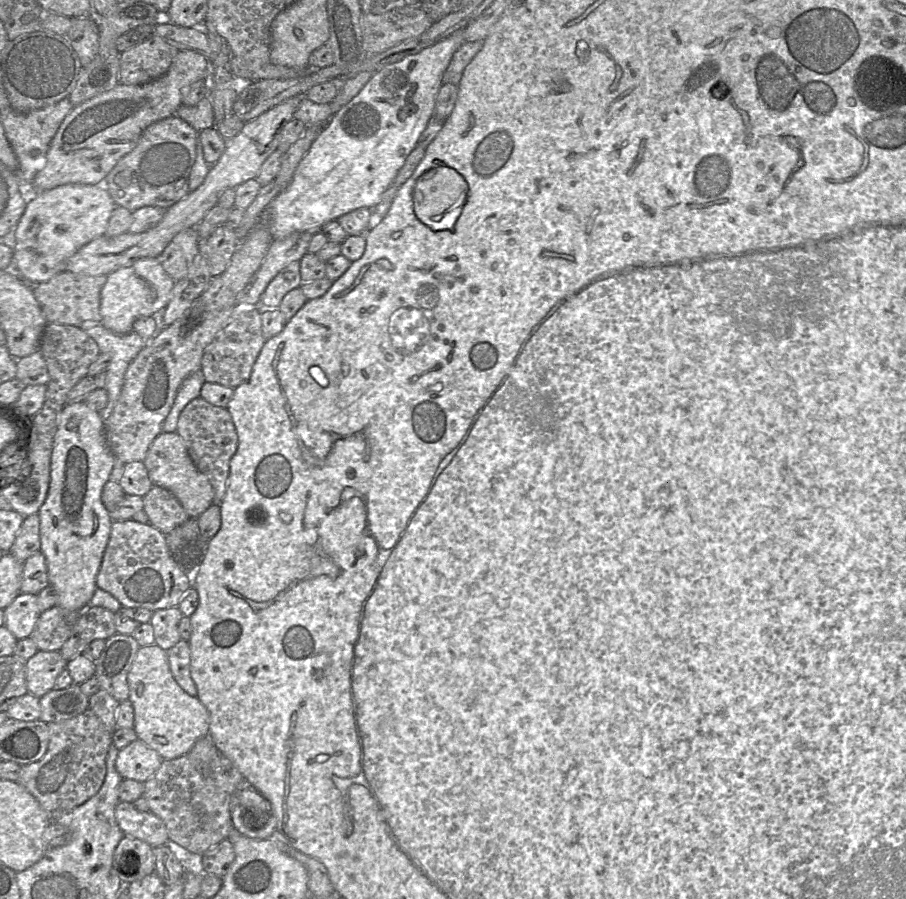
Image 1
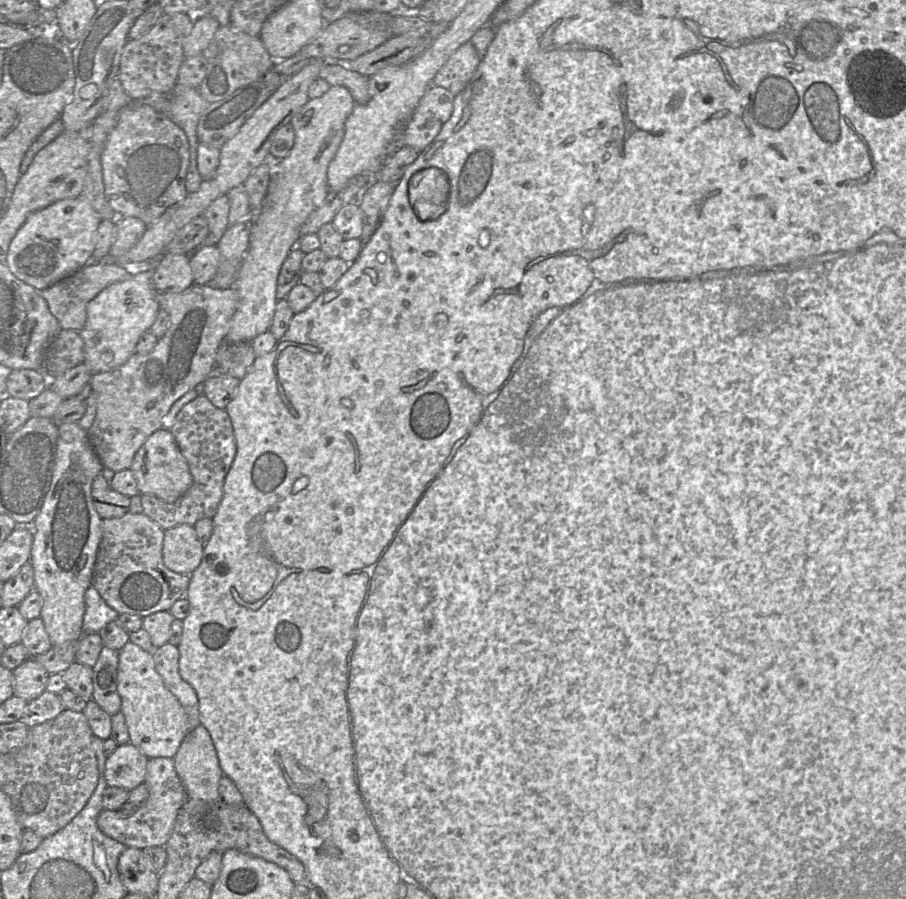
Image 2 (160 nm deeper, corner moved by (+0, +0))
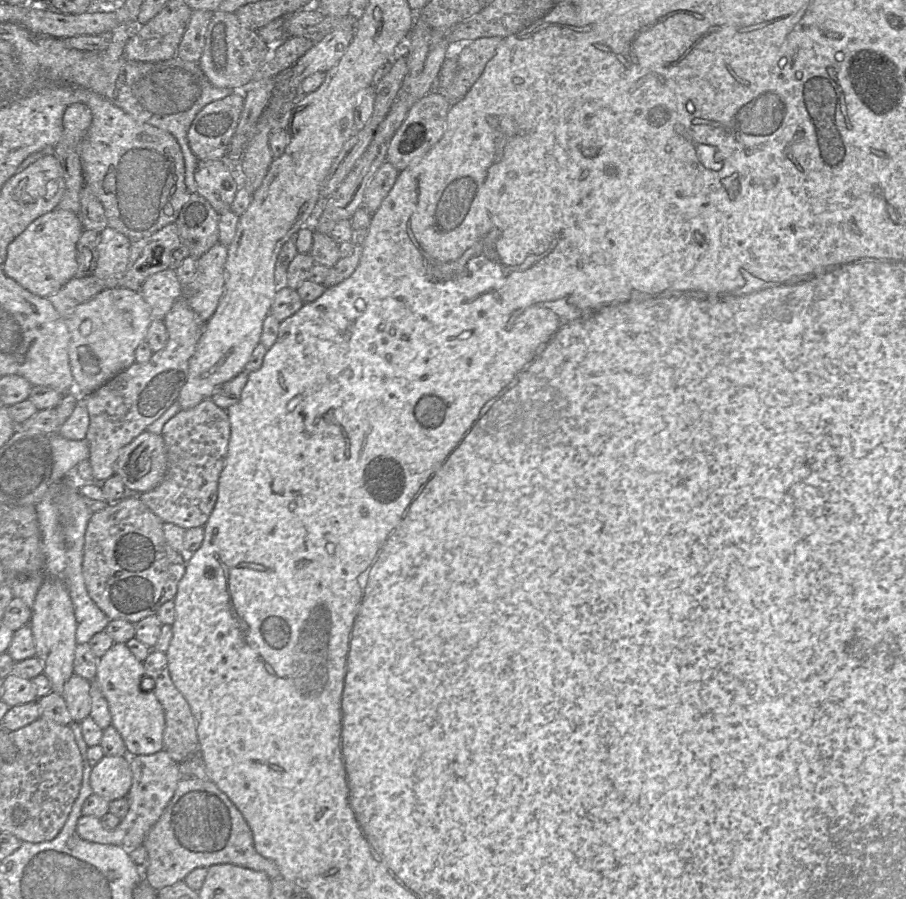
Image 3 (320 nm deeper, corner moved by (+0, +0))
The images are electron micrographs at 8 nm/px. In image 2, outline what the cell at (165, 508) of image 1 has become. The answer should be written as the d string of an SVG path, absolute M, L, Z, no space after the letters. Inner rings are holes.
M203 394L183 406L170 431L187 461L193 484L174 503L167 503L150 494L140 496L143 513L164 531L181 524L194 526L204 518L213 519L223 498L225 477L237 452L233 426L227 411L215 407Z

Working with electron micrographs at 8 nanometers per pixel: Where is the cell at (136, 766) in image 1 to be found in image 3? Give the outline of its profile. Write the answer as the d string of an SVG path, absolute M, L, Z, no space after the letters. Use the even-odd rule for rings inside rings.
M104 756L92 769L90 785L94 794L108 801L127 797L132 784L130 756Z

